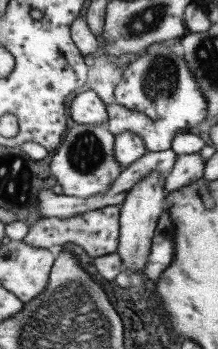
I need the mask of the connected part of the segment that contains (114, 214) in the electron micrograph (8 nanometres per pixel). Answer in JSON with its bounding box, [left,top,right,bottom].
[22,205,120,257]

